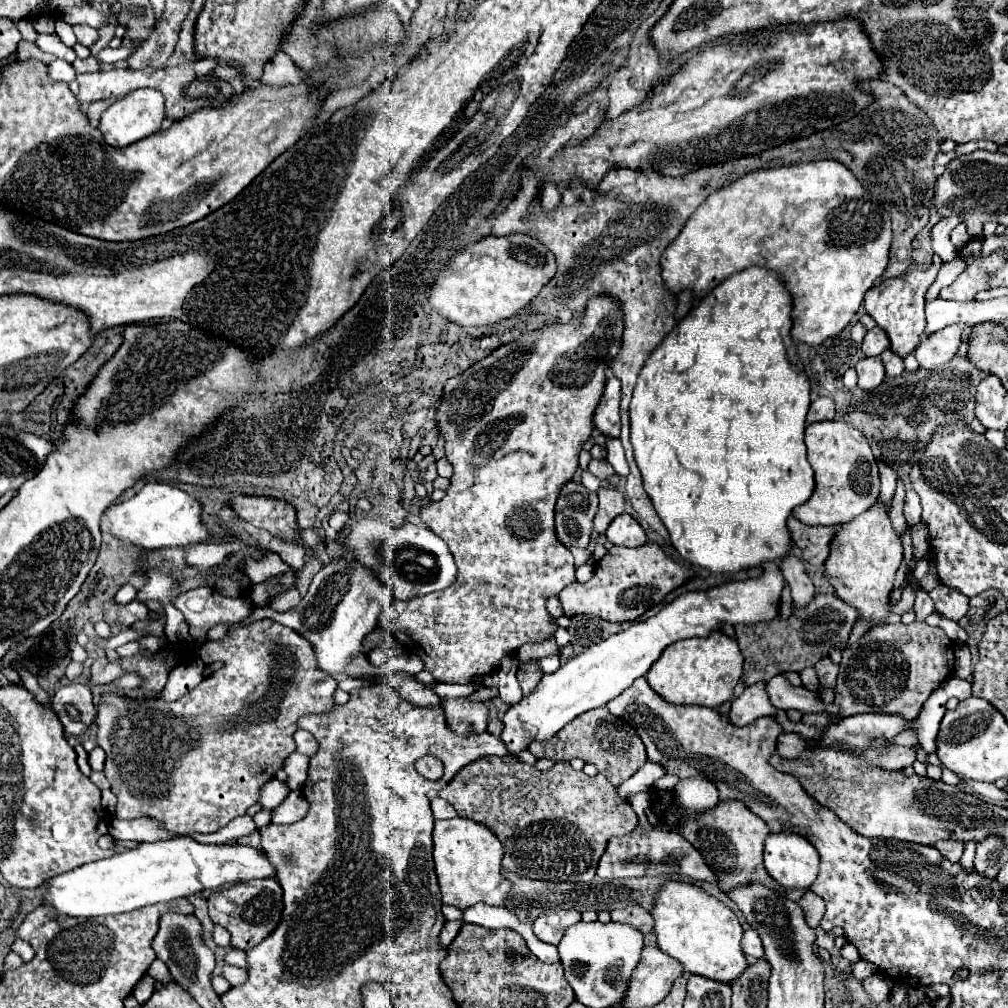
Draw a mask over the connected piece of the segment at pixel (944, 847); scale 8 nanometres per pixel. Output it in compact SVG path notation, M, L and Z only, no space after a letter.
M938 840L934 846L952 862L958 862L964 852L964 842L960 840Z

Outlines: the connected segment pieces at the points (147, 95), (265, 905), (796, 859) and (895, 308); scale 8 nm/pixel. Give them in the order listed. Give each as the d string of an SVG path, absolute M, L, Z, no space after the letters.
M146 88L146 90L134 90L128 96L116 100L112 106L108 106L106 112L100 118L98 130L102 132L106 144L116 146L116 148L124 148L124 146L130 146L130 144L158 132L160 126L162 126L162 120L164 120L162 94L158 90Z
M274 878L238 882L230 888L212 892L208 896L208 910L212 922L224 926L232 934L232 946L246 952L254 944L262 942L278 924L282 914L282 888Z
M780 832L766 838L764 866L784 888L810 888L820 870L820 856L802 836Z
M937 254L933 255L933 263L930 270L912 270L906 272L898 278L890 278L890 280L882 280L878 286L870 288L864 296L864 308L866 312L876 320L876 324L886 332L888 340L890 340L890 350L900 356L906 358L920 342L924 328L926 328L926 316L924 316L924 294L930 288L930 284L935 281L942 261Z

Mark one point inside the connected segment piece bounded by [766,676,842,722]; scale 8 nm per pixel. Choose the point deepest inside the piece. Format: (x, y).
(783, 695)

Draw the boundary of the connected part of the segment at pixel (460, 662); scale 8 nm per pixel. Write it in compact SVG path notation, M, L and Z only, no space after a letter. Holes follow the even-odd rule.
M590 300L580 326L578 326L576 318L570 320L568 324L564 324L564 326L560 326L560 322L556 320L550 326L544 326L542 330L524 334L516 342L498 348L494 354L490 354L490 356L482 358L480 362L476 362L474 366L470 366L464 374L460 374L456 378L450 378L446 382L446 386L444 386L446 394L444 394L442 404L438 408L436 420L438 420L438 426L440 426L440 430L444 434L446 458L454 466L454 474L450 478L450 486L446 490L446 496L440 502L424 504L422 510L420 510L420 518L434 534L438 534L448 544L448 548L454 554L454 558L460 560L458 584L454 584L454 586L450 586L450 588L446 588L442 592L418 596L418 598L406 600L406 602L392 600L390 604L386 604L382 608L382 614L380 614L380 626L388 634L392 634L398 642L402 640L408 650L420 650L418 654L420 654L420 658L424 662L424 670L428 670L434 676L436 682L468 684L472 678L476 678L480 674L492 674L494 670L500 668L504 656L516 652L522 644L540 644L540 642L548 640L550 636L554 636L554 632L558 630L558 624L552 622L554 618L546 610L546 600L550 596L558 594L568 584L572 584L576 578L574 578L574 558L572 558L570 550L556 538L556 532L554 532L554 504L556 504L556 498L558 498L562 486L578 470L578 454L580 454L584 442L592 434L592 428L594 428L592 414L594 414L594 408L598 406L598 400L602 396L604 382L606 382L604 368L618 354L620 334L622 334L622 316L618 316L618 308L614 308L614 302L612 300ZM602 322L614 322L614 330L598 328L598 326L602 326Z

